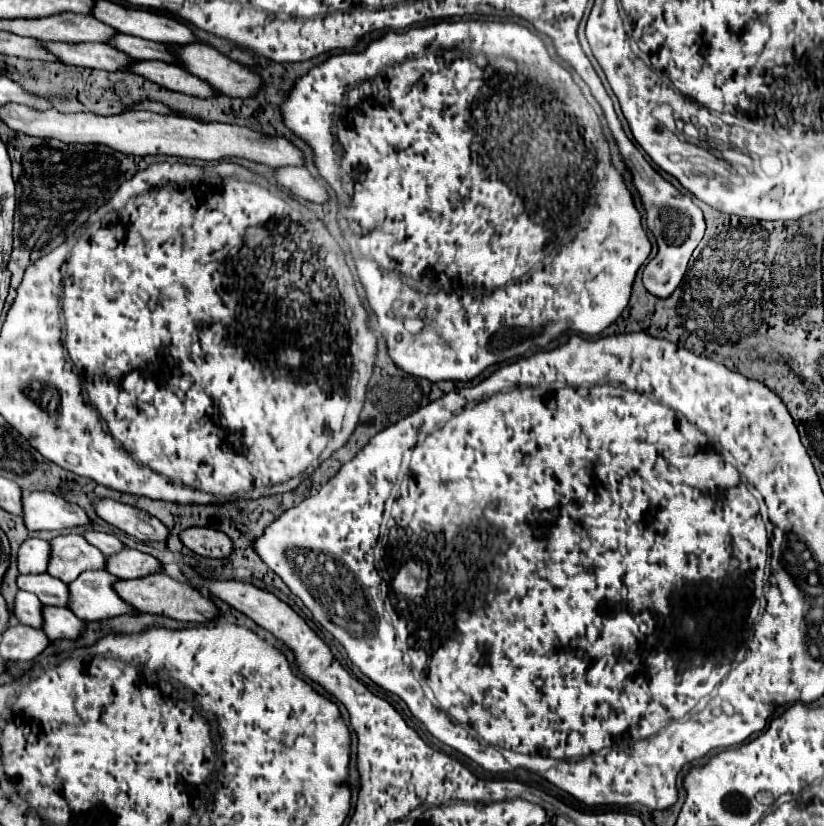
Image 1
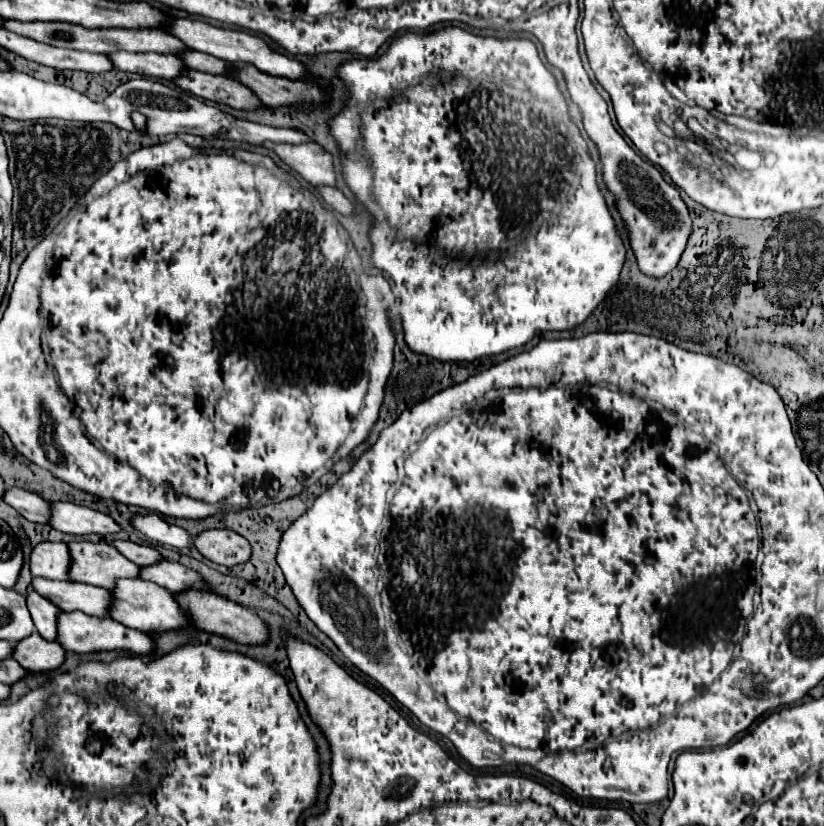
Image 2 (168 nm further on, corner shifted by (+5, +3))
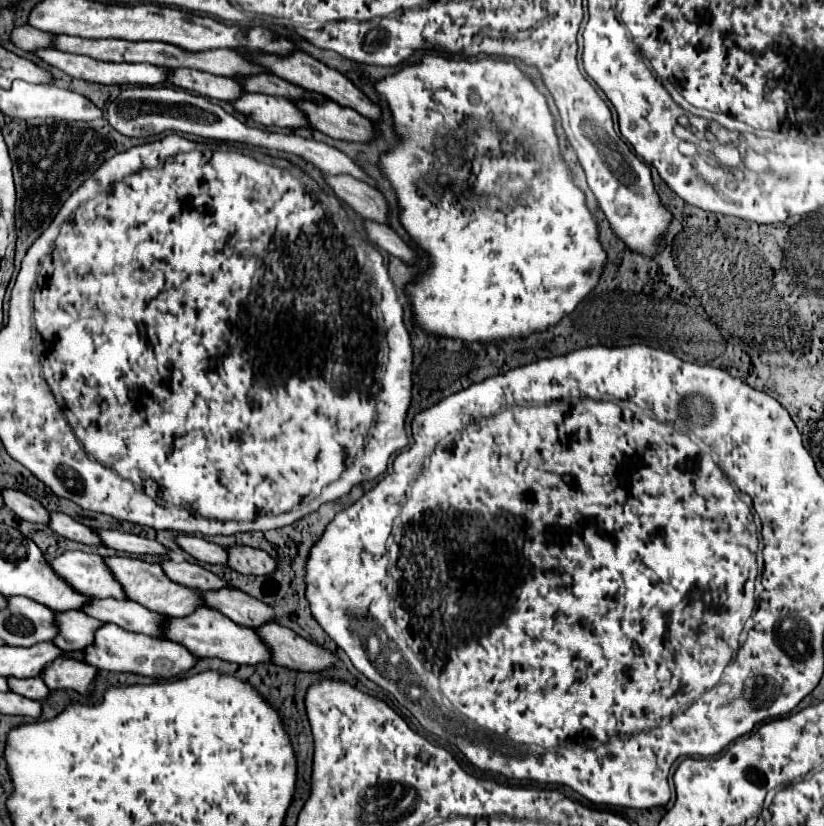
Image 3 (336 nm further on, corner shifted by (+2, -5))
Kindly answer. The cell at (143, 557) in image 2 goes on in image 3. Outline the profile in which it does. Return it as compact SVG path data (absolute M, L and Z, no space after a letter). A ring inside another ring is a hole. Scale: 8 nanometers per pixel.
M163 561L161 567L167 571L167 575L171 575L171 579L175 579L177 583L181 583L185 587L195 587L199 591L219 591L223 587L231 587L225 579L217 577L215 573L211 573L205 567L195 565L195 563Z

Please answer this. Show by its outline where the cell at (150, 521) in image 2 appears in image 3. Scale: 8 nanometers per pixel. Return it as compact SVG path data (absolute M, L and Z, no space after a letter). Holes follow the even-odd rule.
M179 535L177 537L179 547L183 547L189 555L203 563L219 563L227 565L227 549L221 545L215 545L203 537L193 537L193 535Z

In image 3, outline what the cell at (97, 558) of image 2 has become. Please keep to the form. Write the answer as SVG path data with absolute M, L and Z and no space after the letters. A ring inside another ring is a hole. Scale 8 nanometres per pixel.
M121 555L119 557L107 557L105 563L111 565L113 575L119 577L119 583L123 583L127 597L131 601L141 603L143 607L147 607L151 611L159 611L161 615L171 615L171 617L187 617L191 613L195 613L195 609L205 607L203 593L171 581L157 563L147 563L147 561L141 561L135 557L121 557Z

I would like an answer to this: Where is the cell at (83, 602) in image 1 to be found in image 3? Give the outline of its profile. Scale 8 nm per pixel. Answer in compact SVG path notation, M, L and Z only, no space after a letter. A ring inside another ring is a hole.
M197 611L197 615L187 615L183 619L171 617L171 631L167 631L167 639L183 643L189 651L195 651L199 657L217 657L237 665L259 665L271 663L271 649L263 643L253 627L239 625L225 617L219 611Z

